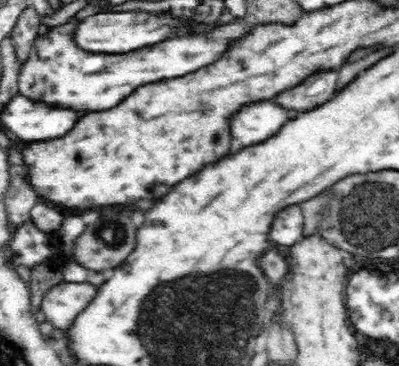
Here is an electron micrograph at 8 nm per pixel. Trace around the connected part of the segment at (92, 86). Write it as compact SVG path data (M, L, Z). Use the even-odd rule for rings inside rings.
M72 17L68 23L36 37L19 67L17 88L22 95L62 109L105 110L130 95L138 84L179 76L213 62L232 40L252 29L236 19L228 24L208 25L203 33L176 36L137 50L111 54L90 52L75 45L71 33L78 22Z

